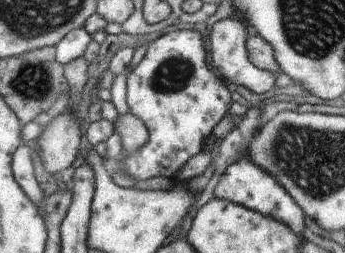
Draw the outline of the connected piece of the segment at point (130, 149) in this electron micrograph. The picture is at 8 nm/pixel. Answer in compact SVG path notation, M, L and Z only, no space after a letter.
M130 111L122 118L118 117L114 123L116 130L121 132L124 143L123 151L117 158L118 162L123 156L136 154L138 150L143 149L149 141L148 127L145 125L145 122L133 112Z

